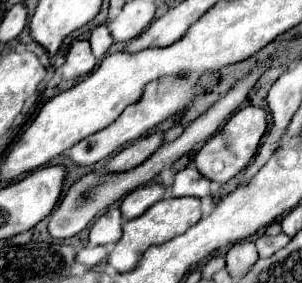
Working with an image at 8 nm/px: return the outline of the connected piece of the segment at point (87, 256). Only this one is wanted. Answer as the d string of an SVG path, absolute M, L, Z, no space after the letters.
M85 246L85 248L81 248L79 252L77 252L77 262L81 262L81 264L85 264L85 266L97 266L103 258L101 258L101 250L103 248L89 248L89 246Z

